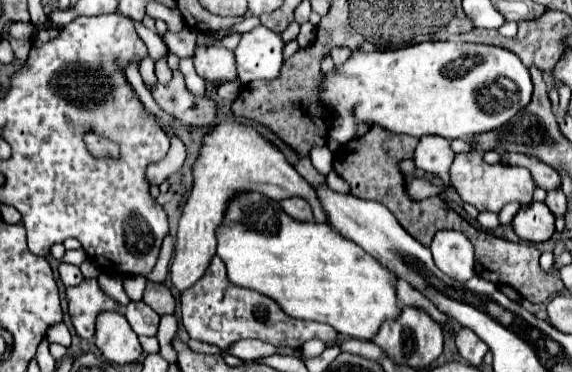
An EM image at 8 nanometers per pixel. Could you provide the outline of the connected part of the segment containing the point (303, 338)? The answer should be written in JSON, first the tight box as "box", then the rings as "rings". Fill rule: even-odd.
{"box":[180,255,338,349],"rings":[[[214,255],[204,277],[200,277],[190,289],[186,289],[180,295],[182,303],[182,323],[192,339],[216,345],[216,347],[230,347],[232,343],[244,339],[244,337],[256,337],[260,341],[272,343],[274,347],[292,347],[300,349],[310,339],[320,339],[326,345],[334,345],[338,339],[336,329],[324,323],[314,321],[302,321],[292,319],[282,311],[282,307],[252,289],[244,289],[238,285],[232,285],[226,275],[224,261]]]}

